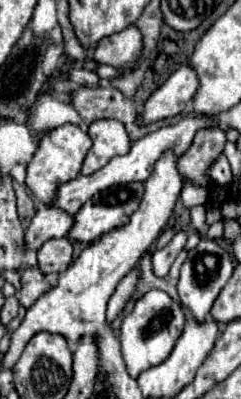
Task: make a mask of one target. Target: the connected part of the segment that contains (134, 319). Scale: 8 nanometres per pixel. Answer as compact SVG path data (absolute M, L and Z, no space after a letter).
M149 291L145 293L133 307L133 311L123 319L119 329L119 341L123 351L123 361L127 365L127 371L131 377L139 377L143 371L147 371L153 365L163 363L179 335L185 327L185 315L181 311L181 305L177 305L165 291Z

